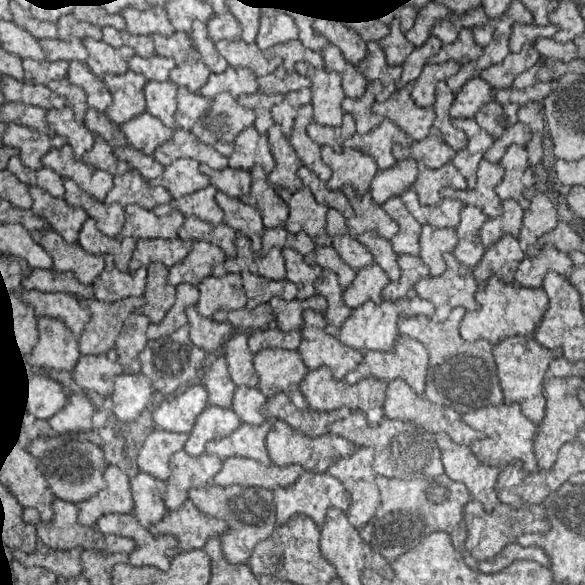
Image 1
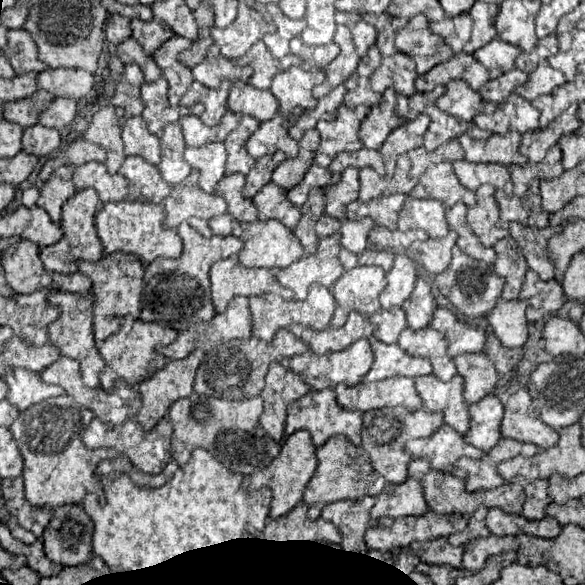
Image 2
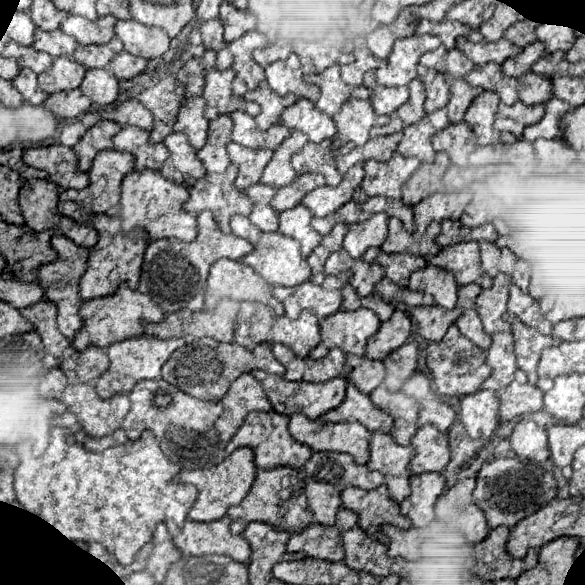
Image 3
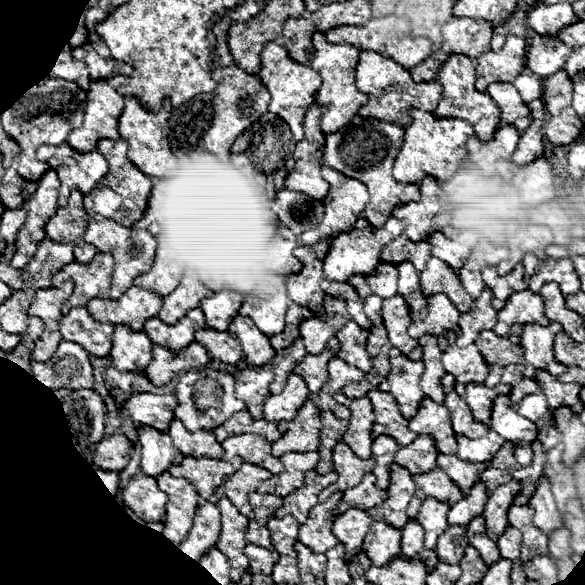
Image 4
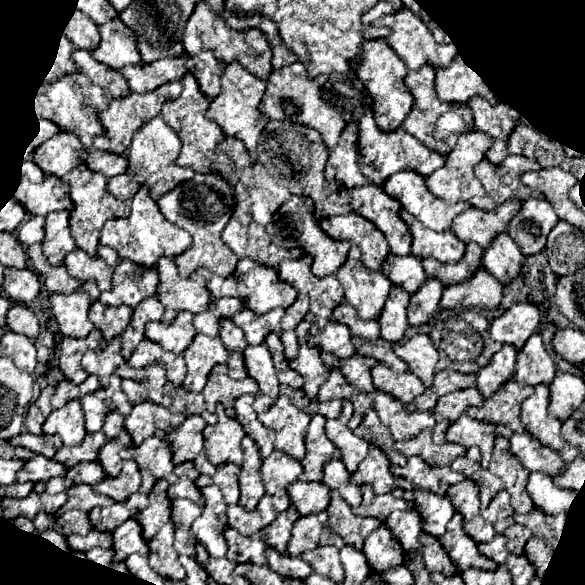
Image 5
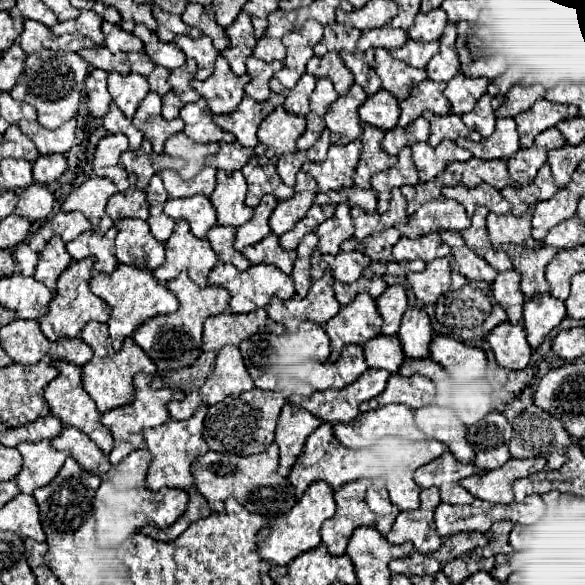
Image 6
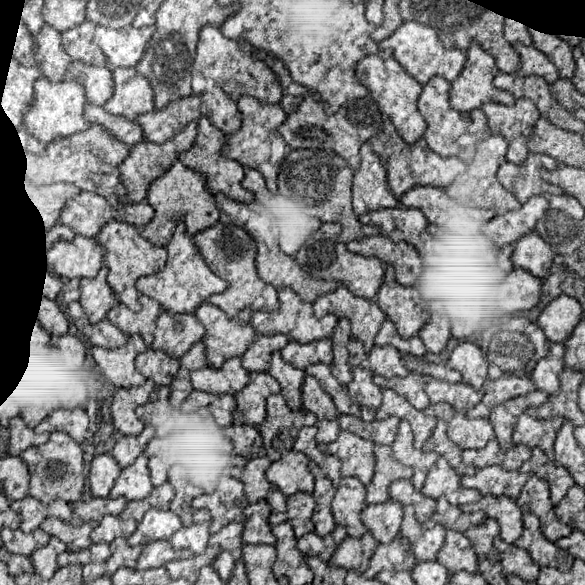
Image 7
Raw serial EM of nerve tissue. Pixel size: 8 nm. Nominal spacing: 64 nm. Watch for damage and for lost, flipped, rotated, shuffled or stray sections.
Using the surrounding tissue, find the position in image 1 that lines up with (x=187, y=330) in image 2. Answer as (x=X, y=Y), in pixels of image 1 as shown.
(x=452, y=415)

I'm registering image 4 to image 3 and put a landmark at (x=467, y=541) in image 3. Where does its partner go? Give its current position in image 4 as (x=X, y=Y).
(x=33, y=367)

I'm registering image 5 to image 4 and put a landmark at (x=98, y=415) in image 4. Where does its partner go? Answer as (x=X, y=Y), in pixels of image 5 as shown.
(x=567, y=305)

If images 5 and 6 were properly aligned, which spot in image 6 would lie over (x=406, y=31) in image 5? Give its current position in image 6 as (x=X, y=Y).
(x=304, y=577)

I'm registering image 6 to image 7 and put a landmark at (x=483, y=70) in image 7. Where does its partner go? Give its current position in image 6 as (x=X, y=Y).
(x=376, y=573)

